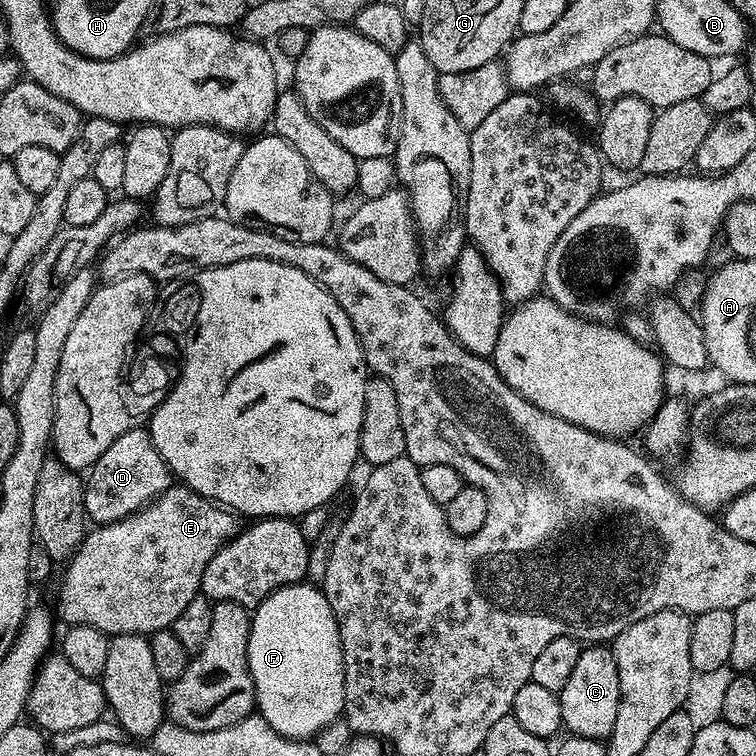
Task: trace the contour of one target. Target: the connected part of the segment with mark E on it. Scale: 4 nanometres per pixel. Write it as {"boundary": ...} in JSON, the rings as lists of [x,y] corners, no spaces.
{"boundary":[[[170,487],[157,500],[151,500],[147,506],[139,508],[134,514],[130,514],[113,524],[102,524],[93,527],[85,535],[84,541],[80,544],[80,548],[75,556],[67,561],[65,568],[68,569],[65,570],[64,581],[60,584],[60,597],[56,600],[56,608],[54,607],[55,615],[59,619],[61,616],[66,622],[65,625],[81,624],[82,626],[94,626],[98,630],[102,630],[109,638],[121,636],[122,634],[148,636],[156,631],[171,629],[174,618],[178,618],[178,614],[182,614],[182,610],[186,610],[187,604],[193,598],[201,595],[200,583],[202,582],[202,574],[206,574],[206,566],[210,566],[210,558],[214,558],[214,554],[218,554],[218,550],[222,545],[233,540],[241,527],[242,524],[238,519],[237,513],[225,508],[224,505],[217,504],[215,500],[207,500],[202,494],[198,494],[186,487]]]}

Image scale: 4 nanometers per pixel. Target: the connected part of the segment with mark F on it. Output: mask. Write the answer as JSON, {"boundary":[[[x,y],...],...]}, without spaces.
{"boundary":[[[301,582],[274,590],[274,594],[270,594],[261,604],[256,605],[251,617],[252,625],[248,639],[248,669],[254,682],[258,714],[262,718],[266,718],[266,722],[270,722],[270,726],[274,726],[274,730],[278,730],[278,734],[282,734],[291,740],[311,741],[327,724],[341,719],[344,710],[344,659],[342,658],[342,642],[340,641],[338,622],[334,618],[334,610],[330,610],[330,602],[327,596],[315,583]]]}

